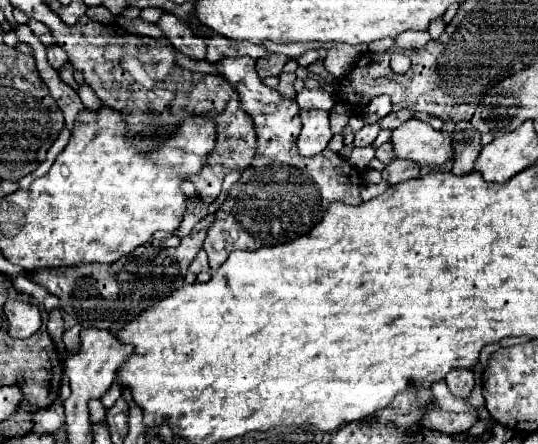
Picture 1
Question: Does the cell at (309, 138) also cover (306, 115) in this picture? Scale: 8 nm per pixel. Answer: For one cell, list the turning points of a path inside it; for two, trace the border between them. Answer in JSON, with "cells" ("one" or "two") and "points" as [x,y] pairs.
{"cells":"one","points":[[309,128]]}

